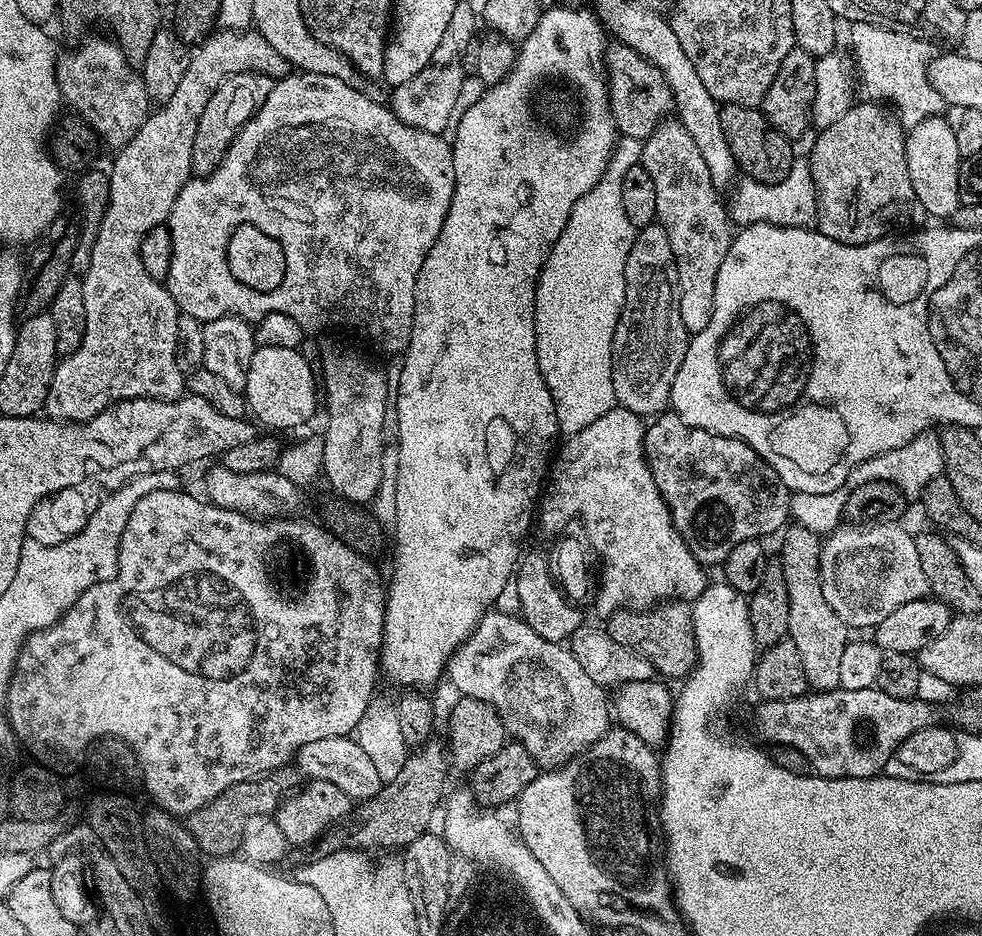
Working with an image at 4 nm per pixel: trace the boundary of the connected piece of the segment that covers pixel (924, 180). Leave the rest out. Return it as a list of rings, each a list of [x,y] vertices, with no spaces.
[[[938,115],[918,122],[913,128],[907,129],[904,141],[906,166],[910,166],[910,182],[914,182],[914,194],[918,194],[918,202],[922,202],[929,217],[950,218],[962,203],[962,157],[956,141],[956,129],[944,119],[943,115]]]

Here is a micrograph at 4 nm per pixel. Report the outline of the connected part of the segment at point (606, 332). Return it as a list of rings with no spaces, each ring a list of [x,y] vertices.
[[[624,136],[612,149],[612,157],[608,159],[607,170],[602,174],[600,181],[574,206],[558,242],[554,242],[554,246],[548,252],[548,257],[542,266],[540,277],[536,283],[536,353],[538,354],[538,366],[550,394],[554,398],[554,410],[558,418],[558,426],[565,437],[578,434],[578,430],[586,430],[586,426],[590,426],[590,422],[597,421],[598,418],[602,418],[602,414],[606,414],[611,408],[617,407],[614,378],[612,377],[612,343],[614,342],[614,330],[618,326],[618,318],[626,298],[626,258],[630,254],[630,246],[636,240],[638,231],[630,222],[630,218],[626,218],[626,210],[622,207],[622,178],[627,168],[637,164],[641,147],[641,141],[632,136]]]

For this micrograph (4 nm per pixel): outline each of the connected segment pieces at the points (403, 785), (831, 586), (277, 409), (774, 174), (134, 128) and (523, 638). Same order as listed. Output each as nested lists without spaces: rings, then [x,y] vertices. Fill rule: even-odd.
[[[439,738],[427,740],[423,748],[409,755],[398,778],[387,781],[377,796],[372,796],[359,805],[360,820],[340,826],[345,828],[337,827],[335,830],[325,832],[316,841],[315,851],[321,856],[329,856],[345,850],[407,848],[410,842],[414,842],[414,838],[418,838],[433,827],[432,815],[435,814],[436,807],[438,812],[446,792],[444,779],[448,776],[448,768],[450,769],[450,757],[445,741]]]
[[[864,522],[859,526],[840,526],[823,541],[820,550],[820,581],[826,602],[838,614],[849,629],[875,629],[882,618],[890,618],[898,606],[906,602],[925,599],[929,595],[926,574],[922,574],[922,562],[918,562],[918,550],[913,533],[907,532],[896,522]]]
[[[260,346],[257,347],[254,358],[250,358],[250,370],[248,371],[248,377],[246,378],[246,386],[244,387],[244,395],[246,397],[247,407],[250,409],[250,412],[253,412],[257,416],[255,419],[259,421],[261,425],[265,424],[265,429],[276,430],[272,428],[296,428],[299,424],[304,424],[312,415],[316,412],[316,396],[318,400],[318,376],[312,373],[312,368],[308,365],[308,360],[303,356],[303,351],[300,348],[287,348],[286,346]]]
[[[726,104],[721,107],[720,117],[726,142],[730,142],[730,154],[734,154],[737,169],[747,179],[763,184],[776,184],[786,178],[786,174],[790,174],[792,163],[798,159],[797,153],[792,153],[793,141],[772,127],[759,107]]]
[[[92,36],[84,40],[73,52],[68,52],[56,61],[56,82],[60,87],[63,103],[77,108],[79,115],[91,124],[97,133],[139,132],[144,119],[150,114],[148,91],[143,75],[134,73],[133,65],[128,63],[115,39],[103,40]]]
[[[490,610],[478,622],[478,626],[472,633],[468,635],[462,647],[456,649],[456,653],[452,659],[448,661],[446,669],[447,679],[452,679],[452,684],[457,688],[460,696],[469,696],[470,698],[478,698],[482,703],[489,704],[492,709],[500,716],[500,720],[504,723],[504,731],[513,741],[520,743],[526,751],[532,755],[532,759],[536,761],[541,769],[551,770],[560,768],[563,764],[569,764],[576,756],[580,756],[587,748],[594,746],[594,742],[598,742],[610,730],[608,724],[608,716],[610,720],[610,700],[604,697],[605,689],[598,682],[594,682],[594,678],[590,678],[590,674],[586,674],[586,670],[582,670],[582,666],[578,662],[578,658],[574,658],[574,654],[563,643],[547,641],[546,638],[540,637],[527,624],[527,622],[519,615],[507,616],[504,612],[496,612]]]

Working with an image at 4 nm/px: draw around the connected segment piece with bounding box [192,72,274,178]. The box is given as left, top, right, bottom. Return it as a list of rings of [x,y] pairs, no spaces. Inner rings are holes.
[[[236,72],[233,76],[225,78],[218,86],[218,90],[214,90],[214,94],[210,94],[210,102],[206,102],[206,106],[202,110],[202,118],[198,118],[198,130],[194,134],[192,143],[192,170],[197,177],[208,176],[220,165],[229,146],[234,142],[234,138],[242,130],[242,126],[246,122],[250,122],[250,118],[255,116],[257,110],[266,102],[273,83],[273,77],[264,72]]]

